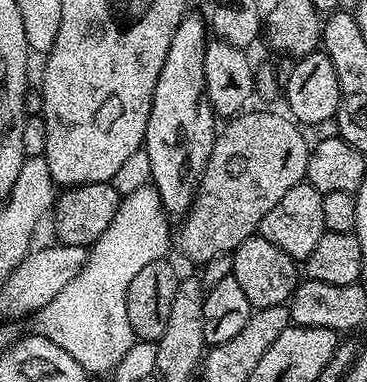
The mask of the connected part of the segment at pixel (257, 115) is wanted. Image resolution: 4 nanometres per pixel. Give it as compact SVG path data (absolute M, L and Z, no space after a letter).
M247 110L233 116L227 122L230 124L223 131L221 128L215 138L212 157L208 157L206 174L202 176L202 186L194 196L194 204L181 220L182 228L176 231L177 250L179 247L197 265L212 261L212 257L231 254L241 243L251 239L276 201L280 201L292 185L305 180L311 144L306 143L302 136L303 128L293 118L283 115L277 115L274 111Z

